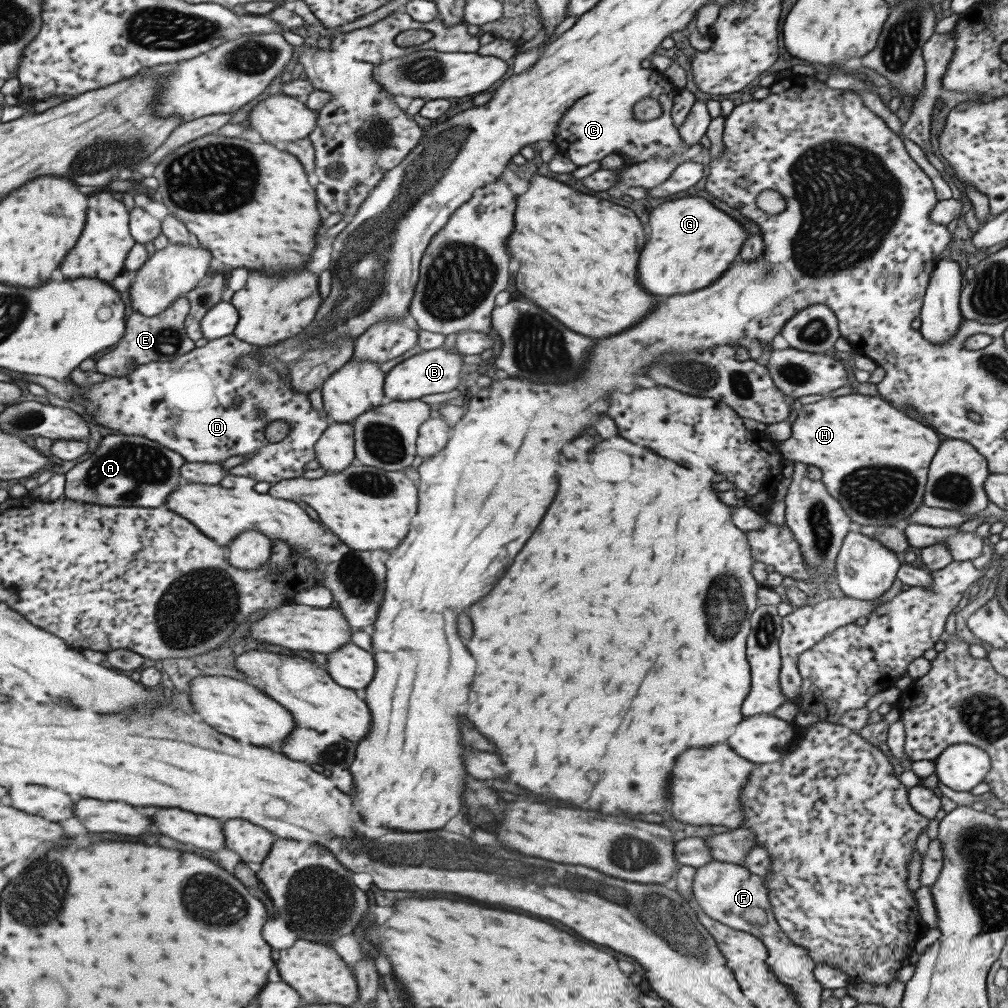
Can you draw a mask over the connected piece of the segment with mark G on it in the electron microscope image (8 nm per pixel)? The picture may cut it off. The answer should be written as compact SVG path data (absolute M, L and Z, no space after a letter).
M695 195L661 203L649 213L649 238L641 250L639 284L653 296L685 294L709 286L735 260L747 232L711 202Z

